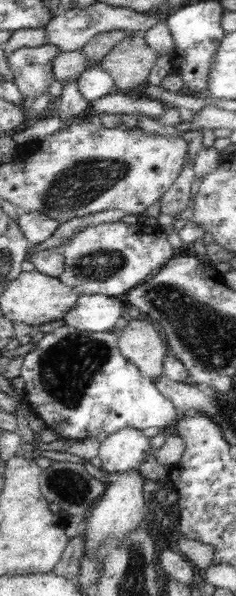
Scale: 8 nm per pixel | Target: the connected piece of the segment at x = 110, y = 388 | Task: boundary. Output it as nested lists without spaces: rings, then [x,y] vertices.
[[[68,324],[62,327],[56,328],[53,332],[46,333],[42,339],[37,343],[37,346],[24,356],[22,364],[22,379],[26,381],[25,396],[26,398],[22,402],[28,402],[23,404],[31,409],[31,412],[39,416],[44,420],[46,428],[54,429],[60,440],[78,440],[84,441],[84,439],[96,438],[100,433],[106,432],[106,434],[114,434],[124,430],[125,428],[133,428],[134,430],[145,430],[148,428],[168,428],[168,425],[172,425],[172,421],[178,421],[180,415],[173,407],[173,403],[168,401],[164,394],[156,387],[154,381],[150,376],[144,376],[140,373],[140,370],[136,368],[136,365],[128,362],[119,348],[119,334],[116,330],[108,330],[107,332],[91,332],[84,331],[70,327]]]

